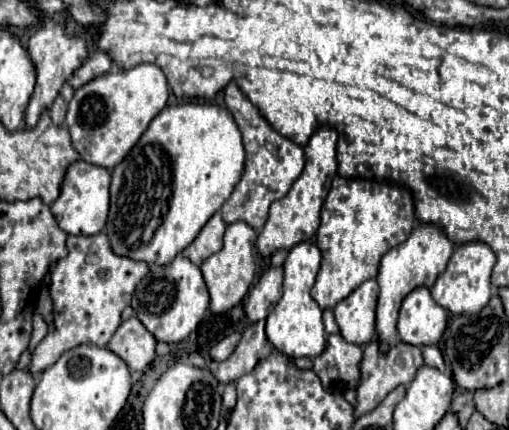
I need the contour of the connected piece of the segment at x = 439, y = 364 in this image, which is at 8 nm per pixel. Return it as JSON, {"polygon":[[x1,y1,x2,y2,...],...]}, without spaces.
{"polygon":[[425,346,423,348,423,358,425,358,425,364,427,366,433,366,437,370,445,370,445,364,443,364,443,356,439,352,437,346]]}

